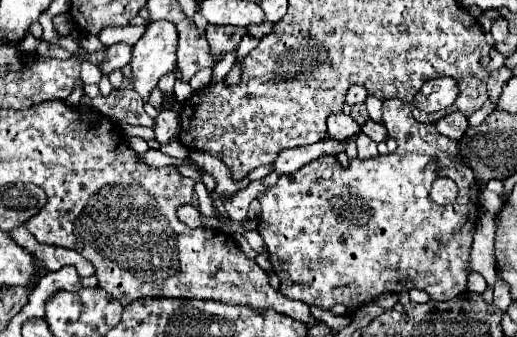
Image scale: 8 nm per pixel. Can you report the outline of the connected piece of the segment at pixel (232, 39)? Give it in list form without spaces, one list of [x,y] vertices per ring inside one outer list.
[[[209,24],[205,30],[209,50],[215,56],[215,62],[221,60],[225,54],[233,52],[239,48],[241,40],[247,36],[247,28],[237,28],[237,26],[215,26]]]

